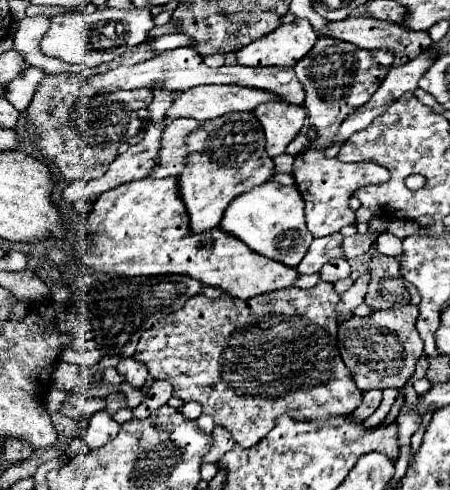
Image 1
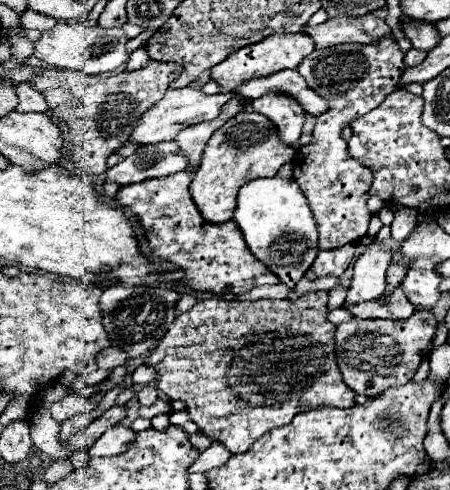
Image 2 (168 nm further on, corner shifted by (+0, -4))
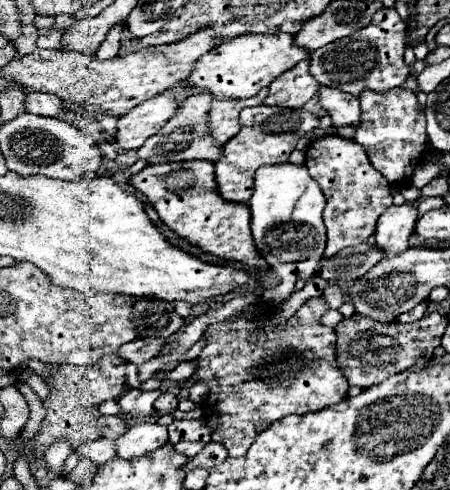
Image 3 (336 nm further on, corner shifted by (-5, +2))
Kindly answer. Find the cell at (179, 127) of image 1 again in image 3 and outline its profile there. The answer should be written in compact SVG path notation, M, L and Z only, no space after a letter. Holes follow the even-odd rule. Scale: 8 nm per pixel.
M264 87L260 89L260 93L256 93L256 97L250 97L250 99L224 99L224 101L212 99L210 111L208 111L208 129L216 145L222 147L228 139L232 139L240 131L238 113L244 107L262 105L266 95L268 95L268 89Z

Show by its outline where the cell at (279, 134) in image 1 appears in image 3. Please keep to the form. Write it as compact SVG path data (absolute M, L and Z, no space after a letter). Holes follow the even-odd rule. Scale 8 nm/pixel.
M300 61L268 85L270 93L264 99L264 105L302 109L304 103L316 95L316 87L318 81L308 73L308 61Z

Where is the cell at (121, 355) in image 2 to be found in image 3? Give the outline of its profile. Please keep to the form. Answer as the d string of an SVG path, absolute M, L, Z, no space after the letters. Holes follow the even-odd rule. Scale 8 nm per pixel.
M144 337L144 339L134 339L130 343L120 345L118 353L120 353L120 357L124 357L124 361L140 365L140 363L148 361L150 357L154 357L162 345L164 345L164 341L160 341L160 339Z

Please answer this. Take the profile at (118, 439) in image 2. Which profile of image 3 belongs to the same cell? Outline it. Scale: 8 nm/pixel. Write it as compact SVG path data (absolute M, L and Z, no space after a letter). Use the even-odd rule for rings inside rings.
M136 423L130 425L114 443L116 443L116 457L132 459L154 451L162 443L168 441L168 431L156 423Z

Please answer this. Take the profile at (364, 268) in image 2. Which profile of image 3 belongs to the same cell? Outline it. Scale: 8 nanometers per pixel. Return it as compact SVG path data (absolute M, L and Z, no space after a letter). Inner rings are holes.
M410 203L400 207L390 207L380 215L374 233L374 245L384 253L384 259L394 257L396 253L406 251L408 239L414 233L414 225L418 221L418 211Z

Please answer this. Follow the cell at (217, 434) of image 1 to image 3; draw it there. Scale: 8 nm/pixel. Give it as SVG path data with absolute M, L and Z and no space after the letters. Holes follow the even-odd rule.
M210 441L196 457L192 457L192 459L188 461L188 465L184 465L184 469L186 469L186 471L192 471L192 469L196 469L196 467L212 469L212 467L220 465L226 457L228 457L228 451L224 449L224 445Z

